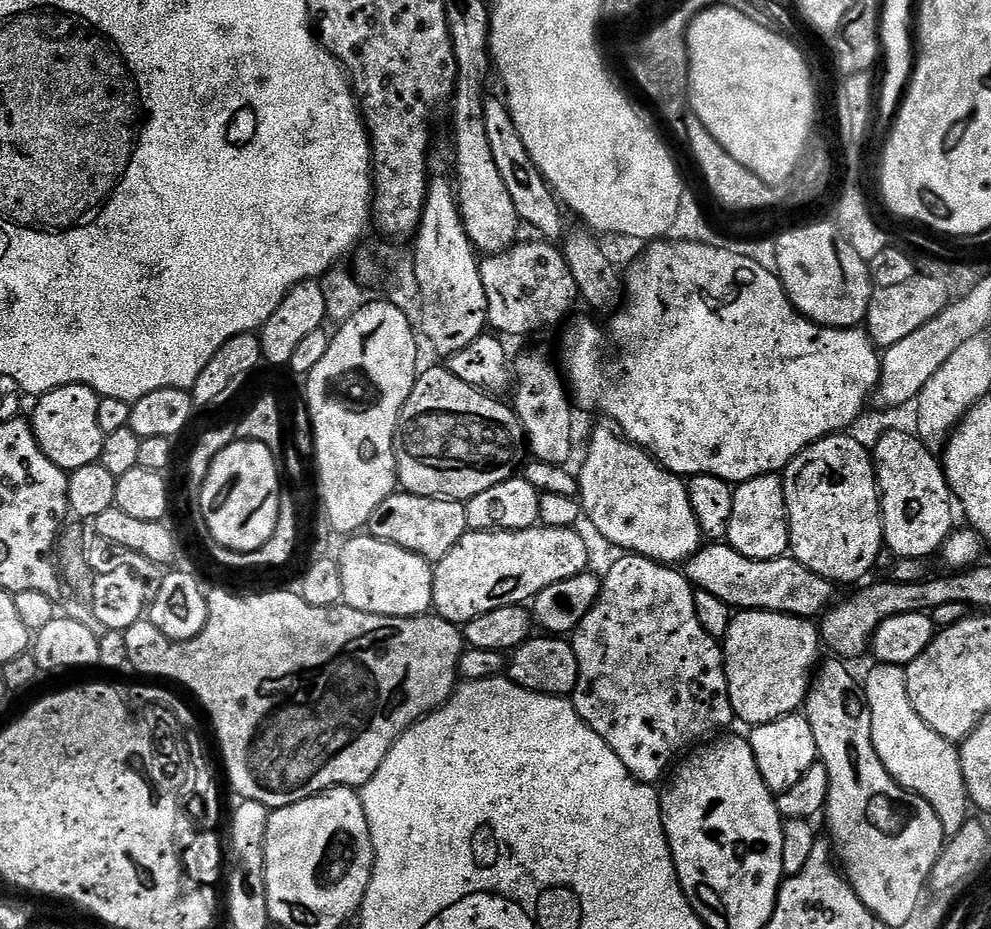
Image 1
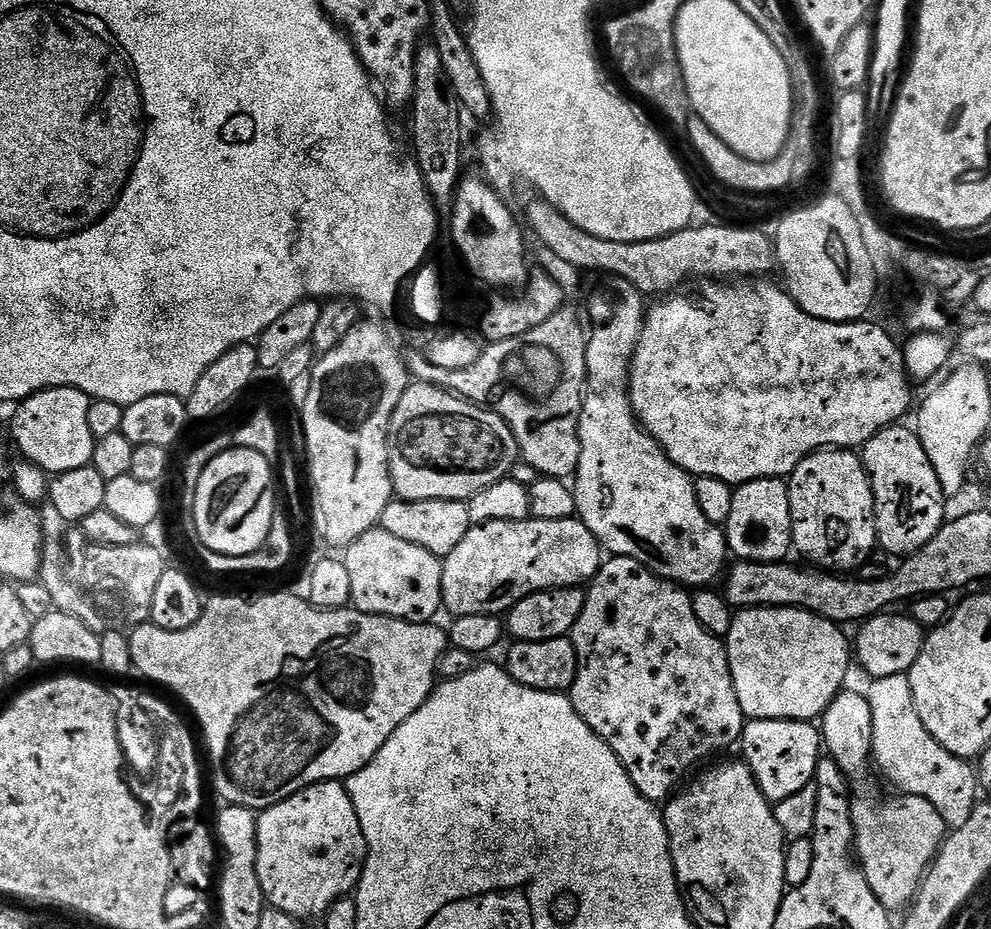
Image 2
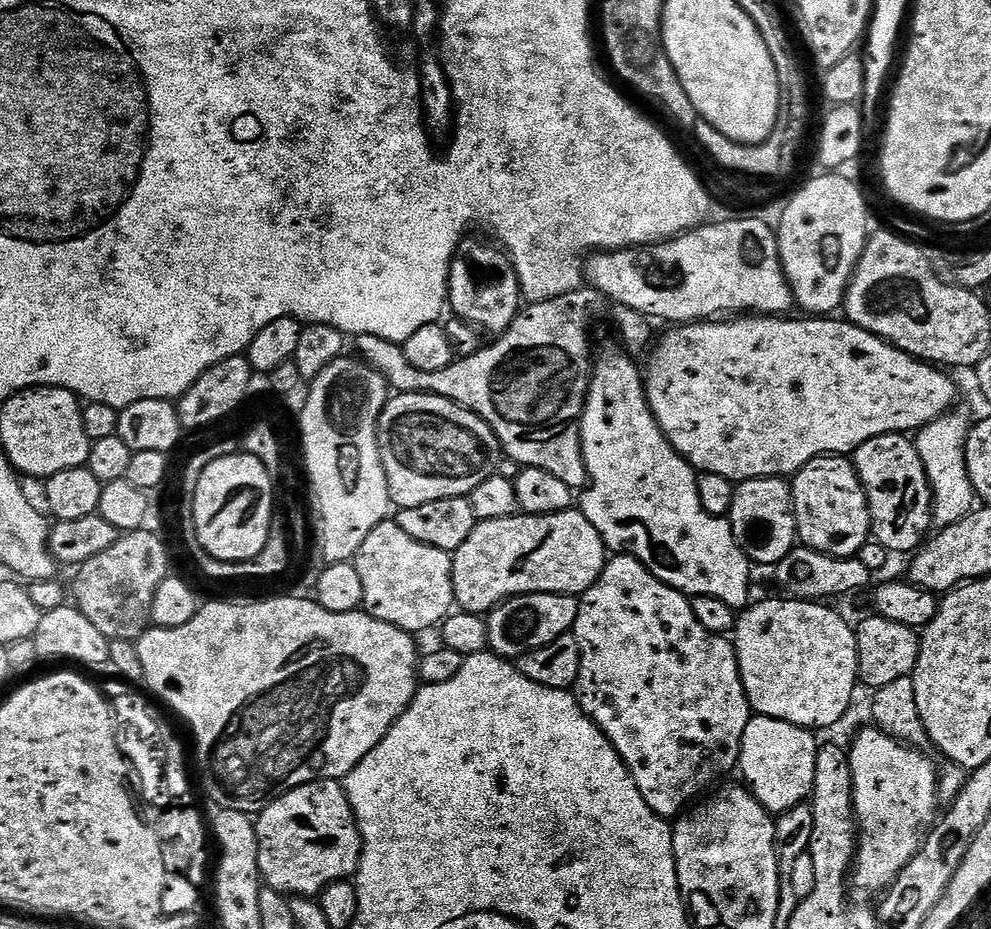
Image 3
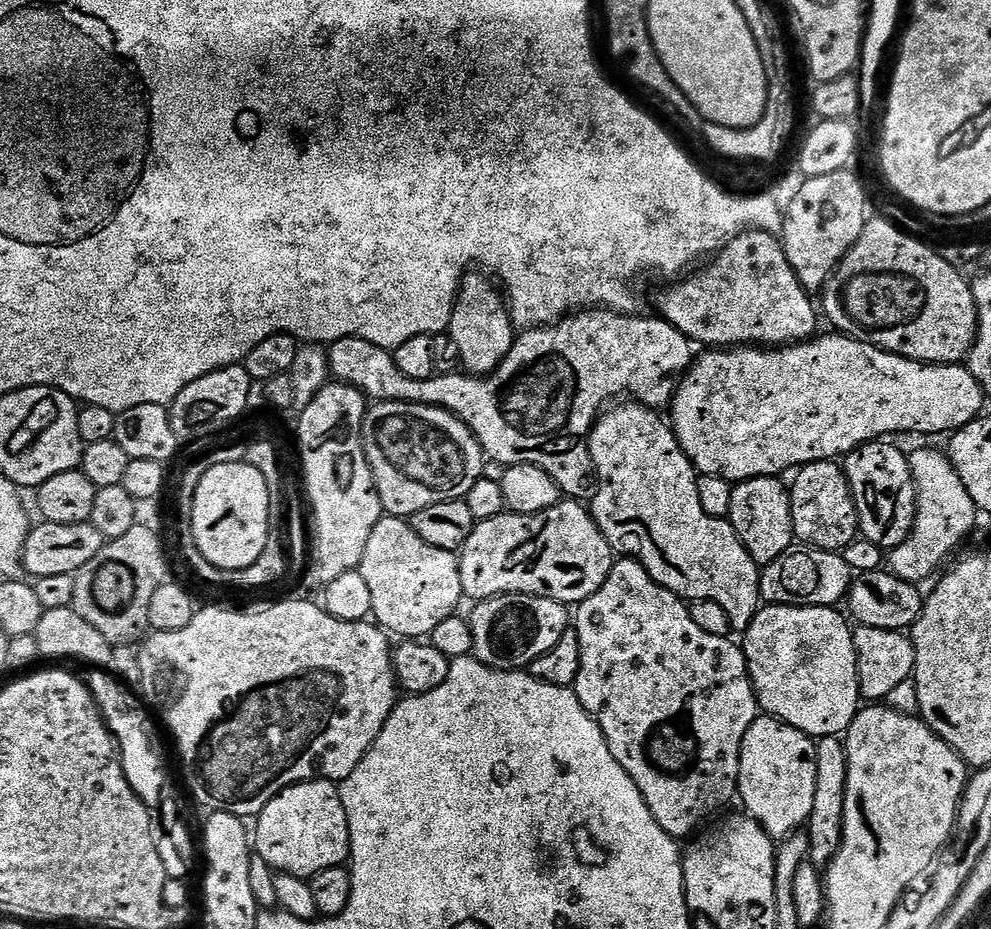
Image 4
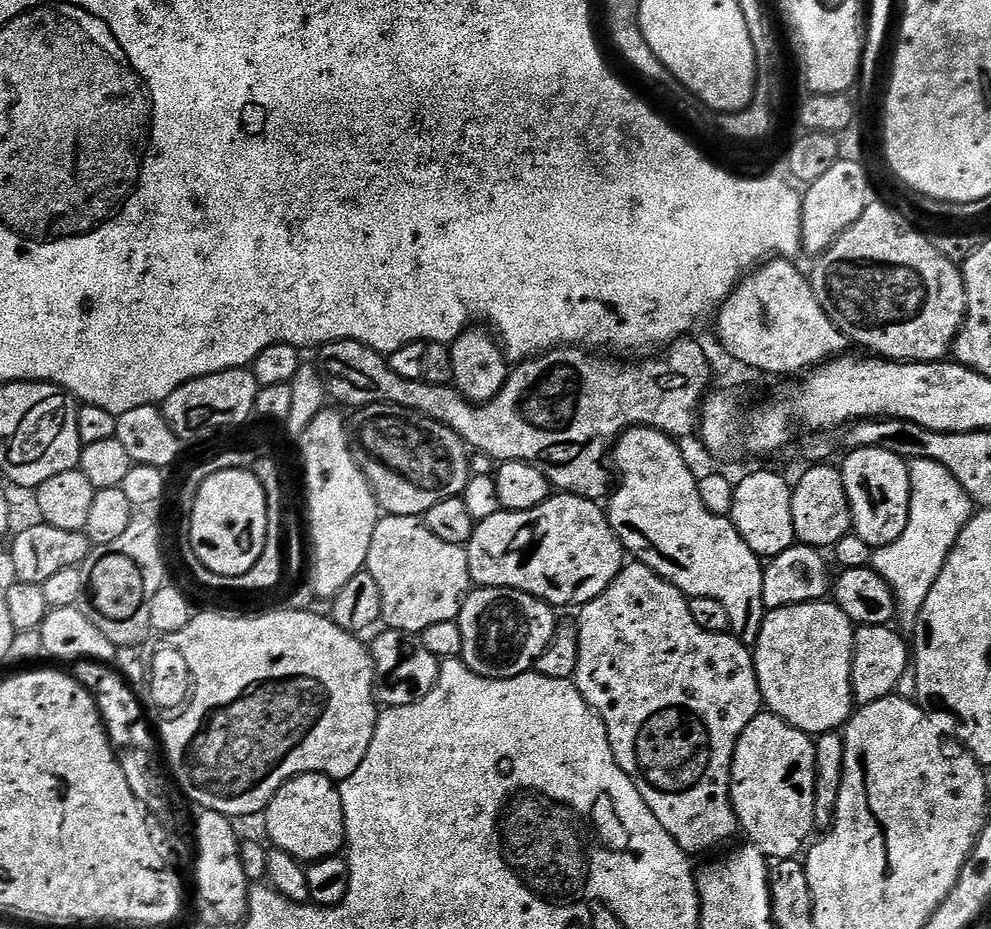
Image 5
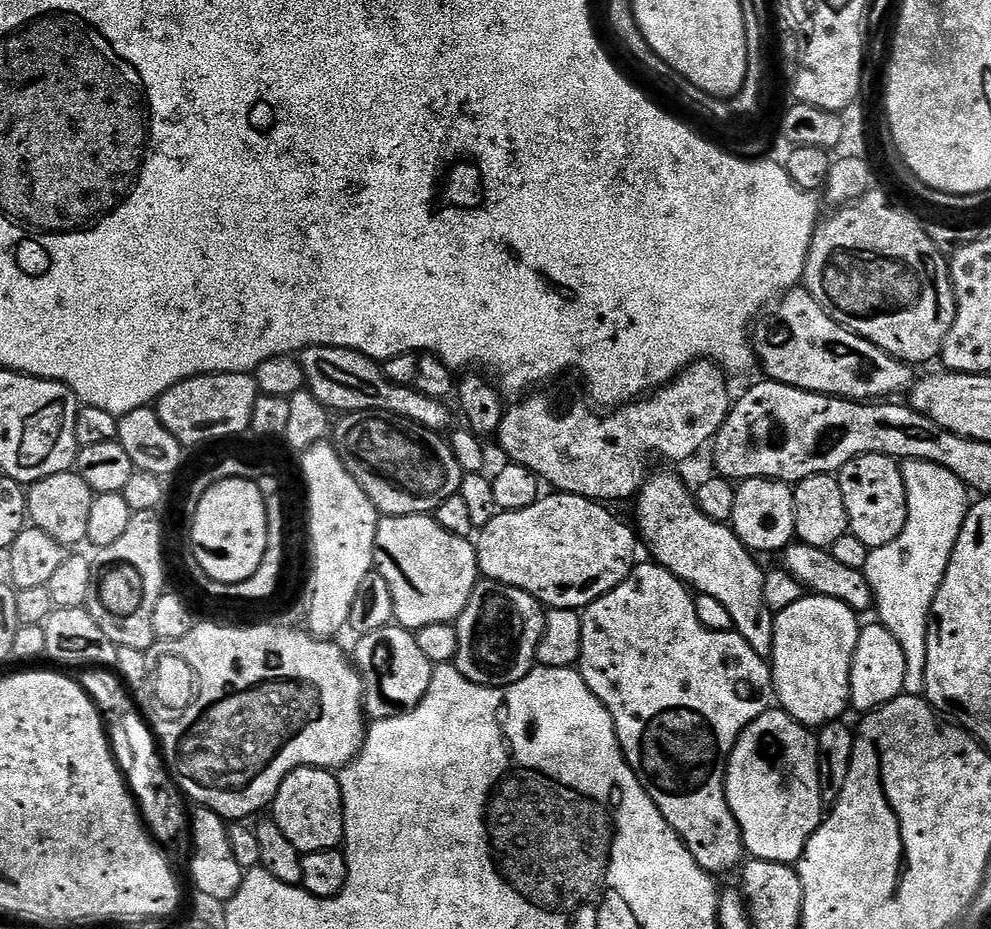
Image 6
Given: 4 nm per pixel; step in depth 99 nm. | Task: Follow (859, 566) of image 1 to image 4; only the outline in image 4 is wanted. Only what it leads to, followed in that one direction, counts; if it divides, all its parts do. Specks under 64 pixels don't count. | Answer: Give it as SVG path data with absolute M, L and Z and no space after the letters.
M819 460L806 464L795 473L796 481L790 484L792 497L792 531L797 541L814 548L839 553L860 532L860 515L856 513L856 500L852 497L852 488L848 485L848 475L836 460Z

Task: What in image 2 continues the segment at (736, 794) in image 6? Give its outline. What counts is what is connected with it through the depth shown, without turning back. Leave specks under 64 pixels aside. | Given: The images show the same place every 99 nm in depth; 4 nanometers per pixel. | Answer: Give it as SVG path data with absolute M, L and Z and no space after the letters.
M748 720L738 748L744 751L743 763L754 774L762 794L775 802L813 783L816 763L822 759L822 732L807 720Z

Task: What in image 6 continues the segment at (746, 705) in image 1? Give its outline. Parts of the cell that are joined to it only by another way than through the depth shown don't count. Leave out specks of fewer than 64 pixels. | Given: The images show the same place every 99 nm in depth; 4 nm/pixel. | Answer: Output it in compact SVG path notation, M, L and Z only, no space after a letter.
M804 594L793 605L787 606L774 616L774 646L770 657L772 690L777 705L798 723L809 730L819 729L825 724L835 724L844 711L850 708L850 666L854 650L858 646L861 617L846 602L834 598Z

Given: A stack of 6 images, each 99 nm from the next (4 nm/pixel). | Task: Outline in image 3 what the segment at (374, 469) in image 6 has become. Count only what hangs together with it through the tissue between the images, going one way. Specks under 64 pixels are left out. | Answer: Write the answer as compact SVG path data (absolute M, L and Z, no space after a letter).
M401 392L389 399L378 422L378 446L382 466L386 470L390 498L397 509L467 496L474 486L496 475L496 464L502 457L500 439L478 414L452 400L421 392Z

